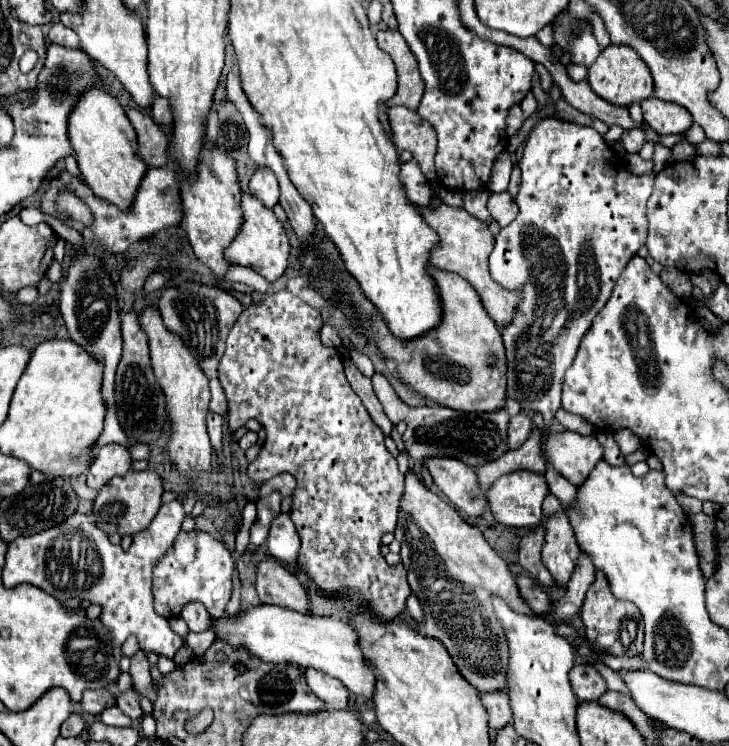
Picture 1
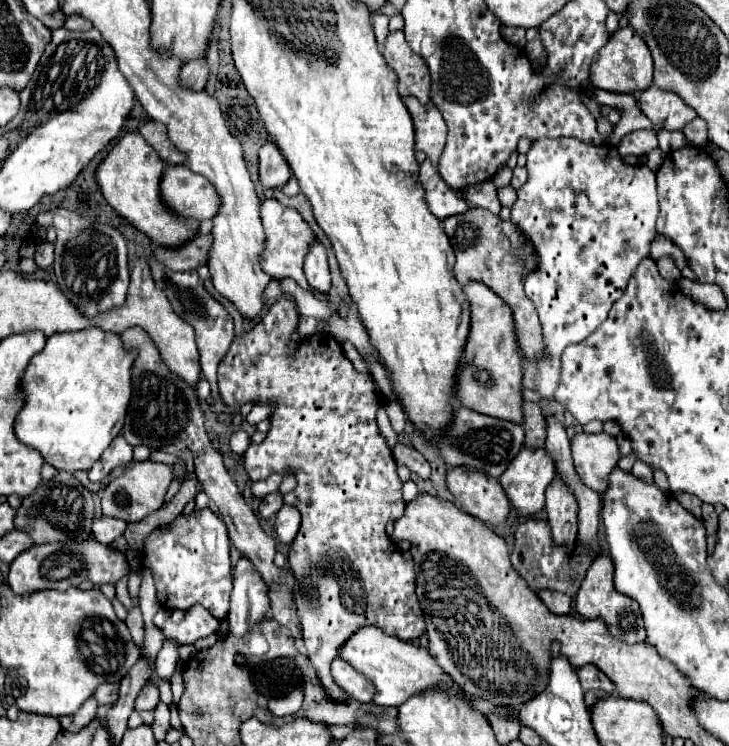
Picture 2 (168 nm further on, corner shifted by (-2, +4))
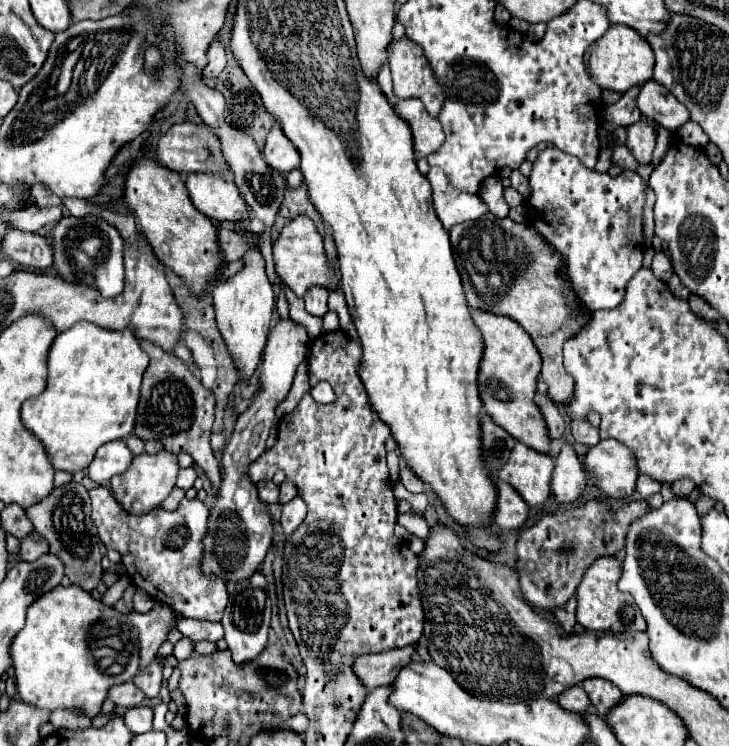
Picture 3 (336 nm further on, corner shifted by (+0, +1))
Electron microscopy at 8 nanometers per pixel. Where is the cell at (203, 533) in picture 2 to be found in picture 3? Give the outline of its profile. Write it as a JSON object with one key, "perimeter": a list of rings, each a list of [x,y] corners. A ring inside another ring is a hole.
{"perimeter":[[[99,485],[89,491],[93,505],[93,523],[99,531],[99,539],[107,545],[107,549],[115,549],[121,553],[121,561],[127,567],[127,573],[137,589],[149,593],[153,601],[169,605],[183,617],[205,619],[205,621],[221,621],[223,609],[227,605],[227,585],[217,575],[205,575],[201,569],[203,561],[203,539],[207,535],[207,519],[209,509],[199,499],[183,499],[175,511],[163,511],[161,507],[145,513],[145,515],[127,515],[115,501],[109,485]]]}

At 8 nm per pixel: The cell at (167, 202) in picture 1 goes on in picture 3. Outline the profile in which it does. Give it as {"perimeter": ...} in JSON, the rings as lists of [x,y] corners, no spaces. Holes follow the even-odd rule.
{"perimeter":[[[191,173],[185,179],[185,187],[195,209],[213,221],[237,221],[249,215],[247,203],[239,193],[233,175]]]}

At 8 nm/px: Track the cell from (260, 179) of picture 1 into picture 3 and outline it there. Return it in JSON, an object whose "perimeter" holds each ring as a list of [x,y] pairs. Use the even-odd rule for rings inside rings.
{"perimeter":[[[277,125],[267,135],[263,157],[265,157],[267,165],[273,171],[279,171],[281,175],[287,175],[289,171],[299,167],[297,149],[293,147],[293,143],[289,143],[289,139],[283,135],[283,131]]]}

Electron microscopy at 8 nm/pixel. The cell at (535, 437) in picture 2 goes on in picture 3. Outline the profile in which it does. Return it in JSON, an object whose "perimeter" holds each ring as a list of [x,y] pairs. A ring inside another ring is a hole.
{"perimeter":[[[535,395],[535,403],[537,403],[537,407],[543,415],[549,437],[559,439],[565,431],[565,421],[563,421],[563,415],[561,415],[559,407],[555,403],[551,403],[551,399],[547,395]]]}

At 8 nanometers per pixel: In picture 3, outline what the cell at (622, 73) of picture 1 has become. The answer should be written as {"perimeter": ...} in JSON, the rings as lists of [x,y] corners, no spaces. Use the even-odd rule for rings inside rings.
{"perimeter":[[[611,25],[611,29],[589,47],[587,61],[589,77],[601,87],[617,93],[625,93],[633,85],[643,85],[653,77],[653,49],[647,39],[627,25]]]}

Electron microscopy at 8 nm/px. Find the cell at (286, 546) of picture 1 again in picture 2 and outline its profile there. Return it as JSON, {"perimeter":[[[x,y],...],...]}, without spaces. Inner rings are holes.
{"perimeter":[[[285,504],[277,512],[277,518],[275,518],[275,530],[277,530],[279,540],[283,544],[291,544],[299,532],[299,524],[301,524],[301,514],[297,512],[297,508]]]}

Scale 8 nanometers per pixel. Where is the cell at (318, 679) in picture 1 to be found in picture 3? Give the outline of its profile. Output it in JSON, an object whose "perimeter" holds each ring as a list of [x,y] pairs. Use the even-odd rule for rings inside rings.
{"perimeter":[[[415,645],[385,651],[385,653],[361,655],[355,659],[351,667],[357,679],[363,683],[363,687],[367,687],[367,691],[373,691],[375,687],[389,685],[391,679],[397,677],[399,669],[411,661],[413,651],[415,651]]]}

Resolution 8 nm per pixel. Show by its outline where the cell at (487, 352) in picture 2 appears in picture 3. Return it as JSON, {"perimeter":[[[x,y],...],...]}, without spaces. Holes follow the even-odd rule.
{"perimeter":[[[471,309],[471,315],[483,335],[483,357],[477,377],[483,409],[491,415],[491,419],[495,419],[495,423],[499,423],[499,427],[509,431],[517,441],[533,447],[535,451],[547,453],[547,429],[533,401],[537,375],[541,371],[541,357],[535,343],[529,339],[527,331],[523,331],[523,327],[519,327],[513,319],[507,319],[503,315],[491,315],[479,309]]]}

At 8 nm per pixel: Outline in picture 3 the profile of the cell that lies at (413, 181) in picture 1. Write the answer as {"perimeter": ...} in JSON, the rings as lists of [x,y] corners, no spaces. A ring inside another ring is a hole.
{"perimeter":[[[431,167],[427,179],[433,187],[435,213],[447,231],[457,223],[479,219],[487,213],[487,205],[477,195],[455,191],[447,183],[447,177],[441,167]]]}

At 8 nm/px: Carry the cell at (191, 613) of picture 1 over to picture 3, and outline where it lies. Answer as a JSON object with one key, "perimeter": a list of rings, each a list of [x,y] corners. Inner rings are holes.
{"perimeter":[[[181,619],[177,629],[193,641],[219,641],[223,637],[223,625],[201,619]]]}

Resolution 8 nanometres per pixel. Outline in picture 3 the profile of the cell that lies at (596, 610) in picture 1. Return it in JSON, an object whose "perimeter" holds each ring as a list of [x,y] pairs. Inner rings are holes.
{"perimeter":[[[617,557],[597,559],[585,573],[581,585],[577,587],[577,621],[591,631],[611,631],[611,633],[639,633],[645,631],[645,619],[635,607],[629,593],[617,589],[621,577],[621,563]]]}

